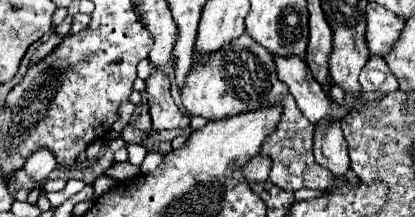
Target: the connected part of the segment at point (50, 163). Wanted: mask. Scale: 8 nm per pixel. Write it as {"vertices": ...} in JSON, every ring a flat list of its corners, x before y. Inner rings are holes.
{"vertices":[[39,148,37,152,33,152,33,156,27,158,27,164,25,164,25,170,27,174,35,180,35,182,43,182,47,180,47,174,57,168,57,162,55,162,55,156,47,150,47,148]]}

